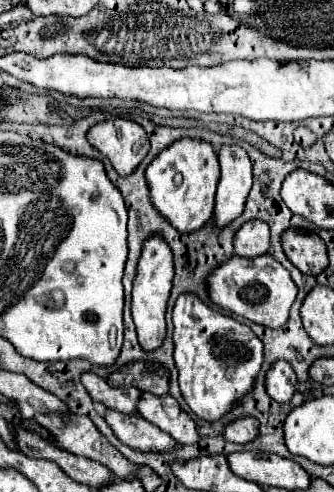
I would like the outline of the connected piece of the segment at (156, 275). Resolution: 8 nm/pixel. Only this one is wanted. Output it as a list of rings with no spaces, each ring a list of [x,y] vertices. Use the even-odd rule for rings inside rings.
[[[152,234],[144,246],[136,268],[136,278],[132,286],[132,318],[138,332],[138,342],[144,350],[156,350],[162,346],[162,340],[166,336],[166,304],[170,298],[174,278],[174,262],[172,262],[172,250],[166,244],[166,240],[160,234]]]

